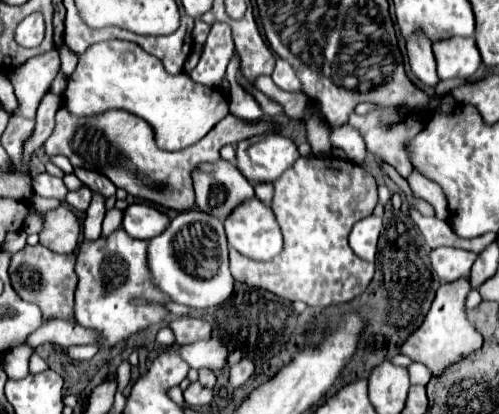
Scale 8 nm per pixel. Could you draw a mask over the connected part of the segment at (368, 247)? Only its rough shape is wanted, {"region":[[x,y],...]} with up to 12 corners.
{"region":[[381,218],[359,220],[349,234],[351,250],[373,262]]}

